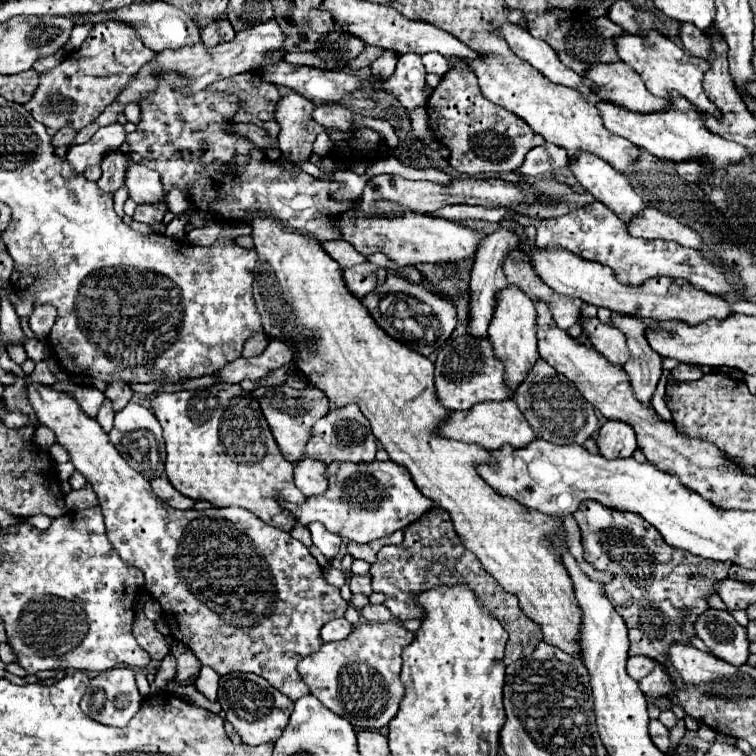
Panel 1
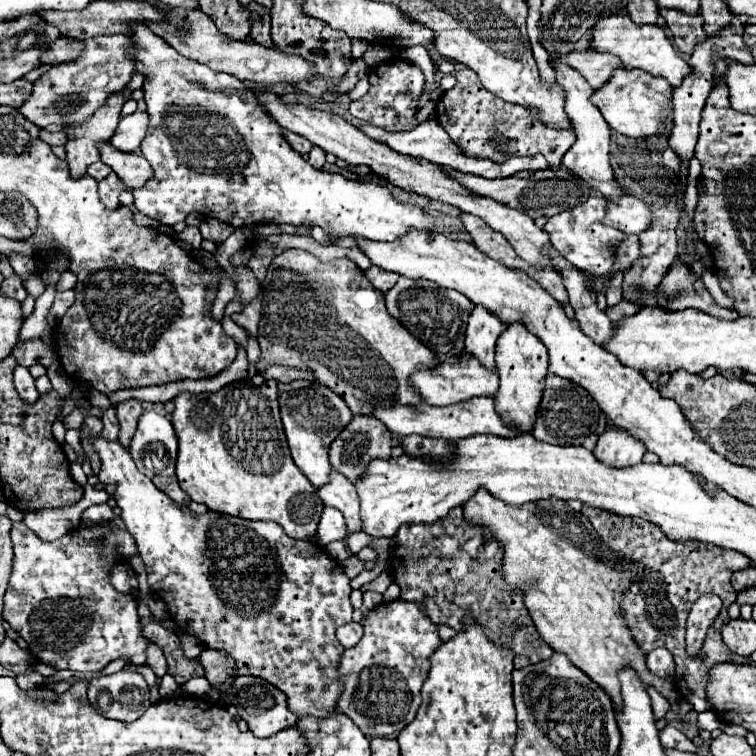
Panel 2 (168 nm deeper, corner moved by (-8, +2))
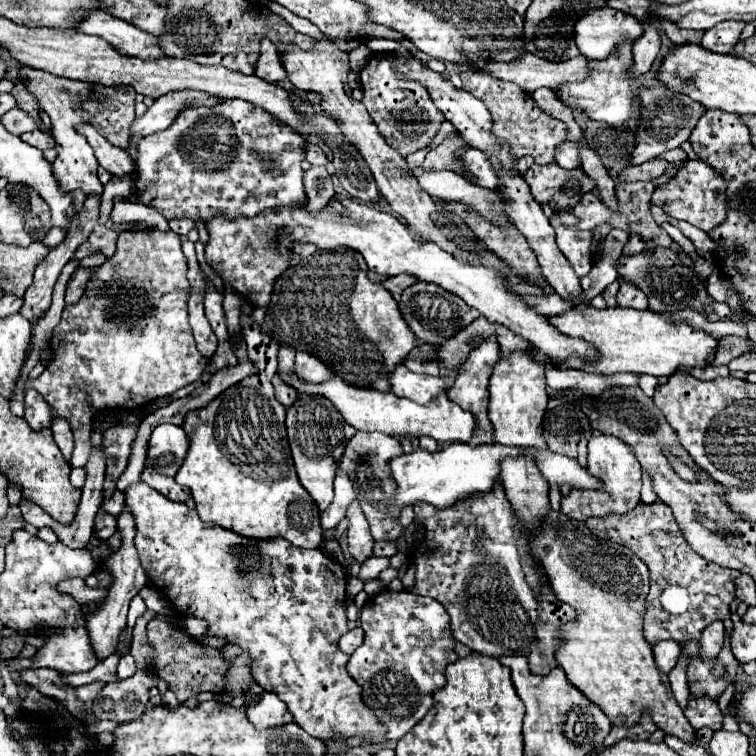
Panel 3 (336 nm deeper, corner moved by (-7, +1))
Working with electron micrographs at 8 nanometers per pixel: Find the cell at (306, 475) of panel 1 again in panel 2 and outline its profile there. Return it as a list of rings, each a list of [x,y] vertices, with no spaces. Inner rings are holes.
[[[333,472],[331,482],[327,486],[319,488],[317,494],[323,500],[323,504],[333,506],[343,512],[349,532],[363,530],[363,524],[359,518],[359,496],[357,496],[355,486],[347,478],[343,478],[339,472]]]

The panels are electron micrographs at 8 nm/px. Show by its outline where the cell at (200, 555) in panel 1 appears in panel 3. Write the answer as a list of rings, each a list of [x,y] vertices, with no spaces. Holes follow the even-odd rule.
[[[142,481],[124,489],[124,497],[136,523],[134,543],[148,585],[164,595],[182,617],[206,621],[206,635],[226,639],[242,651],[248,651],[254,681],[264,689],[274,691],[288,705],[294,723],[318,739],[330,739],[334,735],[362,735],[366,743],[380,743],[384,739],[384,727],[360,699],[360,685],[346,673],[350,657],[338,647],[338,639],[348,631],[344,605],[348,577],[336,559],[330,559],[318,547],[294,547],[282,537],[250,539],[220,525],[206,523],[194,509],[166,499]]]

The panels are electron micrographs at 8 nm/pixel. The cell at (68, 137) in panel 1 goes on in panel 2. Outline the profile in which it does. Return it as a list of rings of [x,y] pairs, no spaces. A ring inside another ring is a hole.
[[[41,130],[39,138],[43,138],[43,142],[47,142],[49,146],[65,146],[65,142],[67,142],[67,134],[63,134],[63,132]]]

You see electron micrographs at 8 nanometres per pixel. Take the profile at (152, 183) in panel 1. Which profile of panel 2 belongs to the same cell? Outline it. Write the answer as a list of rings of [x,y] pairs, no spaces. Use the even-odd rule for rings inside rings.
[[[97,142],[101,160],[113,168],[127,188],[139,188],[151,178],[151,166],[141,154],[121,152],[111,142]]]

